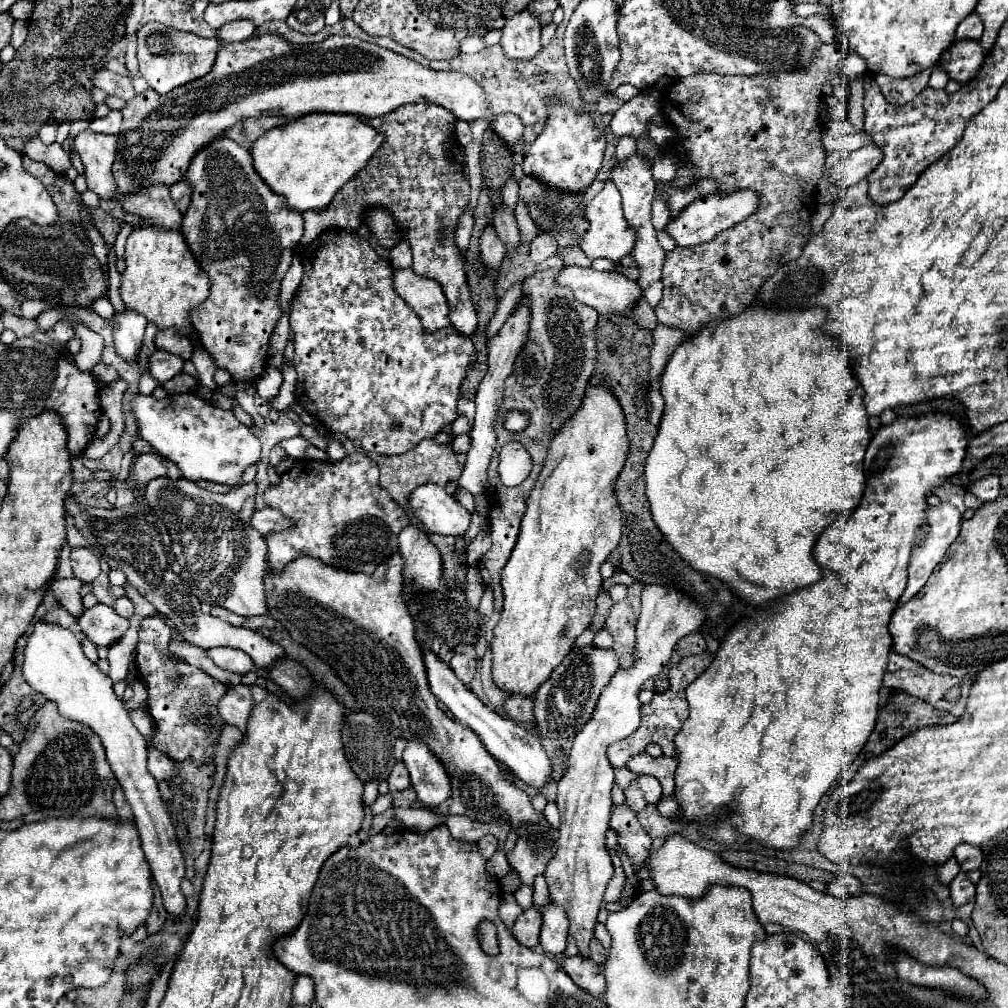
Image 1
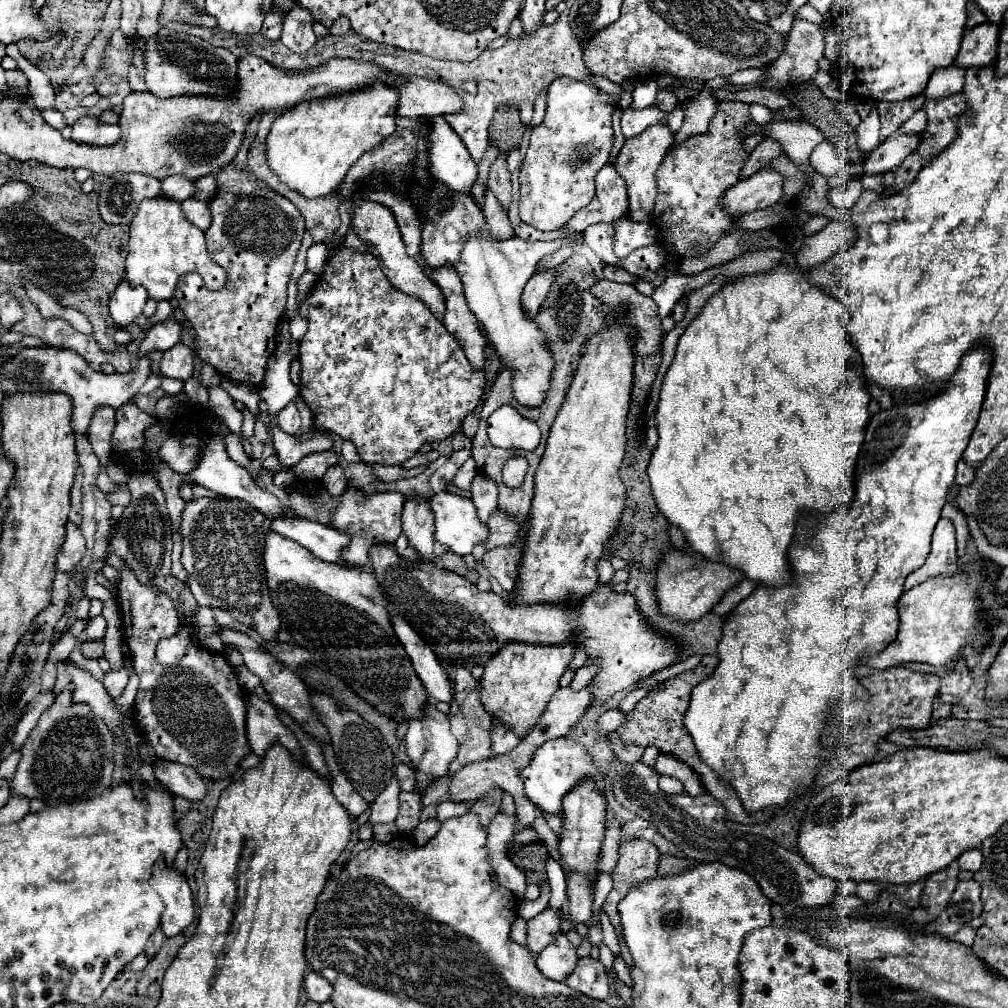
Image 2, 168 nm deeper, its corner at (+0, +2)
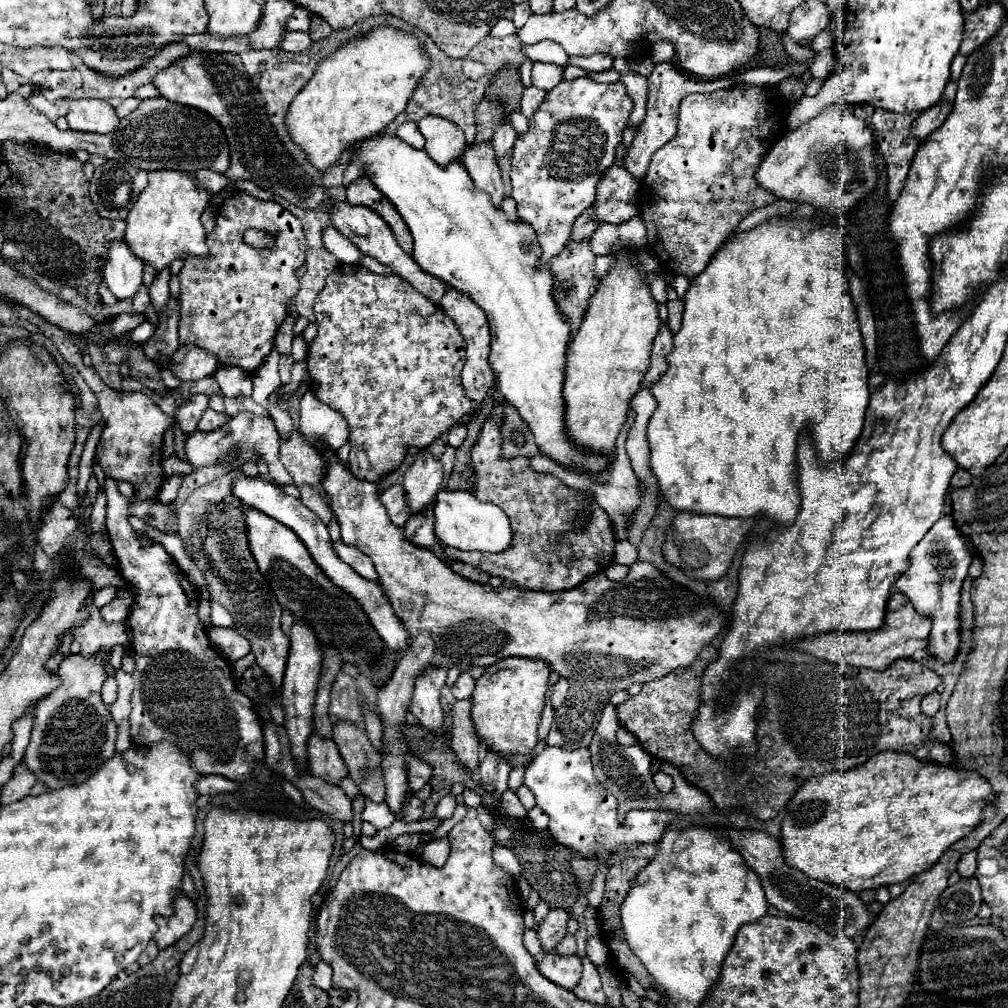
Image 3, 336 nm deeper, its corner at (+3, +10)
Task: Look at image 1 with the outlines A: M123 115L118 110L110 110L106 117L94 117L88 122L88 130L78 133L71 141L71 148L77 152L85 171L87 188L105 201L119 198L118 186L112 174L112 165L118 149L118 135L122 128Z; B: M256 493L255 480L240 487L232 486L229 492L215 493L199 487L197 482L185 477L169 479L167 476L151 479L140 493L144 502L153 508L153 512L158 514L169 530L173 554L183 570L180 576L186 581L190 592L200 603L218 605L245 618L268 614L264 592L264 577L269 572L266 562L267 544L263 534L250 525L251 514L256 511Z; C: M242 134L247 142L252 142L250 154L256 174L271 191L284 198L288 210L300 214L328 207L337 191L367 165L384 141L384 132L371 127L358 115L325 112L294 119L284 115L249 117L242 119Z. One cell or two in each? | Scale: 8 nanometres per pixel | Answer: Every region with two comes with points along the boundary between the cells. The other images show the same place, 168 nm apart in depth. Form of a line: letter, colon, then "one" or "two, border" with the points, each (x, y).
A: two, border (88, 130), (104, 134), (115, 134), (117, 136)
B: one
C: two, border (290, 118), (282, 126), (276, 126), (263, 132), (252, 142)

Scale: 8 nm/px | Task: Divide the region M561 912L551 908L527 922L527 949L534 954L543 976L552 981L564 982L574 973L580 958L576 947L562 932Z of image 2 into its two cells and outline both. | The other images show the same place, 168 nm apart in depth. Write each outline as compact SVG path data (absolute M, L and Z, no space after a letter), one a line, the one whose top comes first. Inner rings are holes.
M551 908L545 909L541 914L527 922L527 949L531 954L538 956L548 945L555 942L555 936L562 932L561 912Z
M565 932L555 936L555 942L548 945L536 958L536 964L543 976L552 981L564 982L574 973L580 958L576 953L576 947L570 943Z

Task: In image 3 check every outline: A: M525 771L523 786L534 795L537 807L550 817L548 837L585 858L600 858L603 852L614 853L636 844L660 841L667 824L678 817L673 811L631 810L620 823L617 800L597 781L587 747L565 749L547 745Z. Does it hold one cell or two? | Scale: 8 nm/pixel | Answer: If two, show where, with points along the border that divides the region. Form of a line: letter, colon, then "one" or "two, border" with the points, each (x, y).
A: one

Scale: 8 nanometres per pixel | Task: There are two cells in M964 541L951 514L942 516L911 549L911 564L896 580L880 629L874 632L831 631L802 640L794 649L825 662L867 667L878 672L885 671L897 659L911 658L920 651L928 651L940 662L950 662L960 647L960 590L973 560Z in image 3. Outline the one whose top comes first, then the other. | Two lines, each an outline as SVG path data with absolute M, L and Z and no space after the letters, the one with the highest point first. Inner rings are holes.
M951 514L942 516L911 549L911 564L894 585L895 590L908 597L920 616L931 617L933 624L927 653L940 659L940 662L950 662L960 647L960 590L973 560L964 541L965 537L959 533Z
M893 590L888 600L884 625L880 629L874 632L831 631L802 640L794 649L825 662L885 671L897 659L911 658L914 653L927 651L932 624L931 617L920 616L908 597L898 590Z

